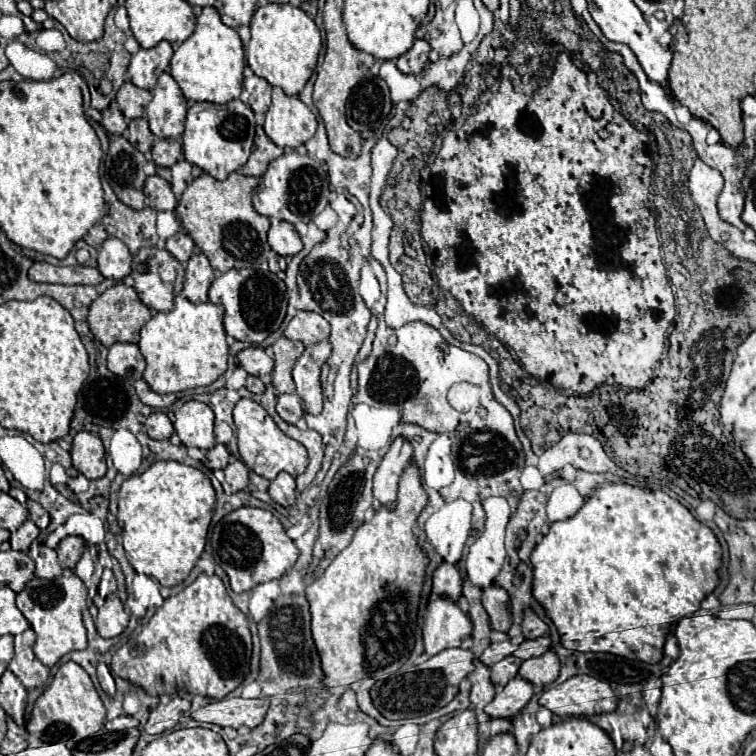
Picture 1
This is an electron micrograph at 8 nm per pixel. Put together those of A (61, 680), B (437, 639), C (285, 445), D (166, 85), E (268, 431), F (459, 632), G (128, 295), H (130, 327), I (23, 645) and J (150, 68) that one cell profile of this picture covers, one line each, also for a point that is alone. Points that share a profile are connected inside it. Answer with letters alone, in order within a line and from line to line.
A
B F
C E
D
G H
I
J

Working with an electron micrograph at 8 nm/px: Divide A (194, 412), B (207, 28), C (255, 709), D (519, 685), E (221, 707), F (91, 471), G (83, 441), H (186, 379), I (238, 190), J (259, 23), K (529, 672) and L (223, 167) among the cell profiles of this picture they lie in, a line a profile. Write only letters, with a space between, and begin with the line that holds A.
A
B
C E
D
F G
H
I
J
K
L

